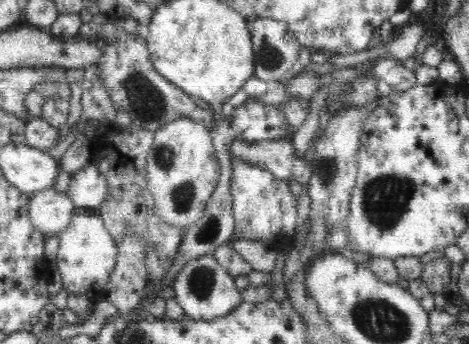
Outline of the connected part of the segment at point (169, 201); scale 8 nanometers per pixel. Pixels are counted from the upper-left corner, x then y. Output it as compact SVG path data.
M177 117L154 132L154 144L146 160L148 187L157 215L164 223L186 231L203 217L205 205L211 199L221 175L211 131L204 123Z

